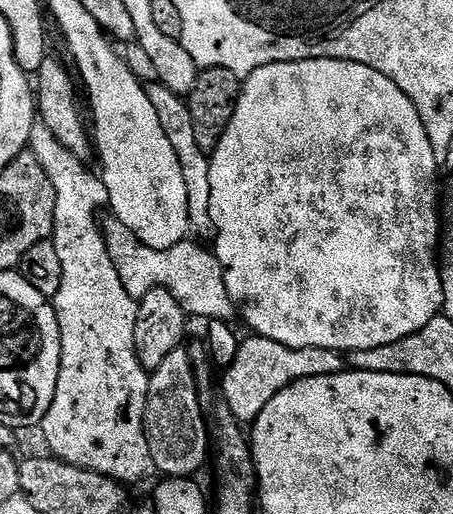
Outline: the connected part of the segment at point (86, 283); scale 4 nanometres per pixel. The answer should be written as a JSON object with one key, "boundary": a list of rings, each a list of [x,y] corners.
{"boundary":[[[43,123],[32,124],[28,146],[55,191],[51,242],[61,262],[61,289],[57,289],[53,300],[61,333],[61,369],[57,377],[57,393],[53,393],[53,405],[49,405],[49,413],[45,413],[41,424],[43,439],[51,450],[48,452],[64,463],[101,473],[124,485],[139,483],[153,471],[149,441],[143,428],[149,373],[141,365],[135,348],[139,304],[125,293],[125,285],[121,285],[121,277],[105,245],[102,226],[97,219],[95,221],[95,211],[109,205],[108,189],[102,178],[89,171],[78,156],[69,153]]]}

